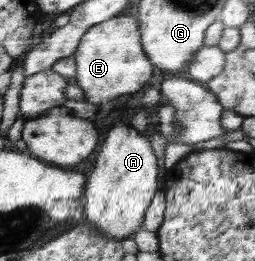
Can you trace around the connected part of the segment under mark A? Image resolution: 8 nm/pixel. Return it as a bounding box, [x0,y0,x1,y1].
[82,121,158,242]

